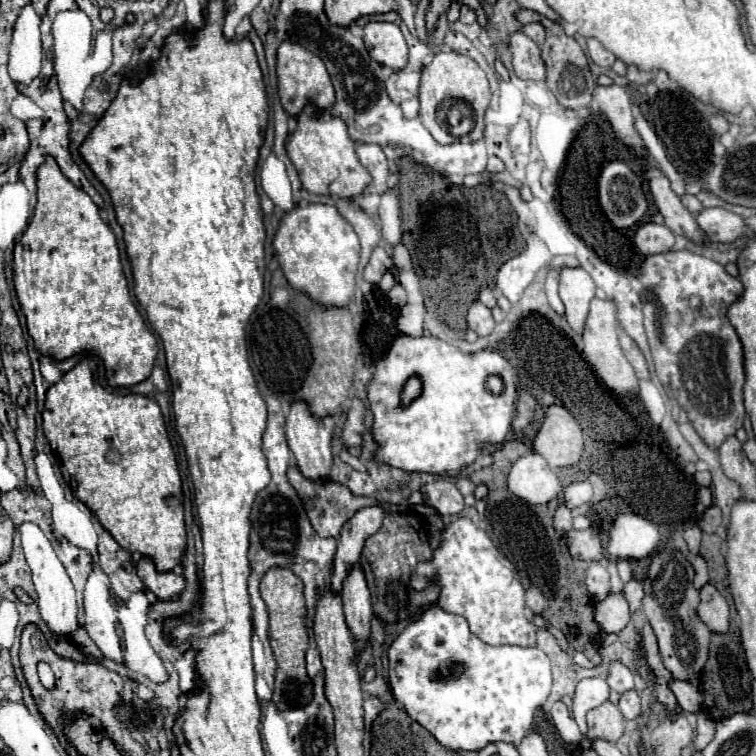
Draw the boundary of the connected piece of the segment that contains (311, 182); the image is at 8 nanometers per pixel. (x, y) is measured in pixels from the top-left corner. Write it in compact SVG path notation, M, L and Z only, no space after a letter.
M306 104L304 110L296 116L296 130L288 134L286 140L286 152L292 164L296 166L300 180L306 190L314 194L336 194L340 198L352 198L356 200L362 190L372 180L366 168L362 168L354 148L354 140L350 140L344 120L338 120L338 116L332 116L330 120L322 120L326 116L324 110L316 108L314 104Z

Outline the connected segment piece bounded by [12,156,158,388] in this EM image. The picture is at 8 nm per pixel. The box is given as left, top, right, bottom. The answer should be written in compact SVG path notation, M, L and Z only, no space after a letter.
M46 156L38 168L38 204L28 230L14 246L14 288L20 308L28 320L28 334L40 354L52 360L64 360L74 354L96 354L106 366L106 378L112 388L134 386L152 372L158 344L146 328L144 318L128 296L128 282L122 272L114 232L102 222L98 206L90 196L64 178L56 160Z

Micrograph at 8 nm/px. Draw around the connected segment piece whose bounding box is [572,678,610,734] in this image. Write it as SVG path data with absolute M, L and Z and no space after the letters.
M586 678L580 680L576 686L576 694L574 694L574 704L572 704L572 714L576 724L580 726L580 732L586 734L588 726L586 726L586 712L596 708L598 704L608 700L608 684L604 678Z

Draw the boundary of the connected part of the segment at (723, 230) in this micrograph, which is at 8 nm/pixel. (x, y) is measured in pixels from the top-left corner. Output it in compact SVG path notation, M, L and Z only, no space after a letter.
M704 208L696 216L698 228L706 232L706 238L714 244L734 242L744 232L744 220L738 214L732 214L724 208Z

